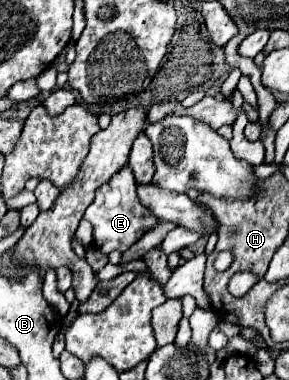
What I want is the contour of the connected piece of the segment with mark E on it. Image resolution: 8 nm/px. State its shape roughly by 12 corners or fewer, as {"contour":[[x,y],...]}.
{"contour":[[122,167],[98,187],[84,219],[106,255],[130,249],[158,223]]}

